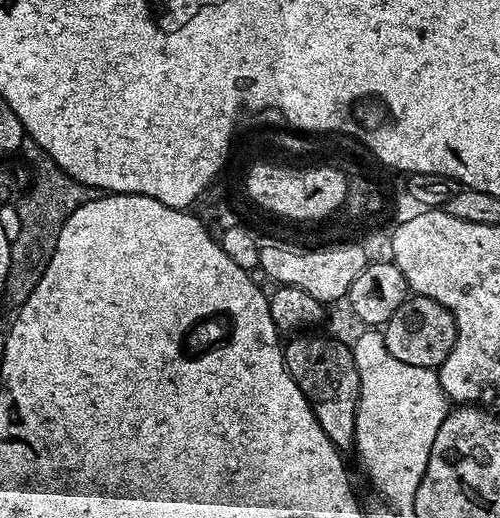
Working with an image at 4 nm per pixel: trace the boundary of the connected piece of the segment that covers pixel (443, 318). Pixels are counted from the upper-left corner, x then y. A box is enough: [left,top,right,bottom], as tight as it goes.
[381,294,458,368]

